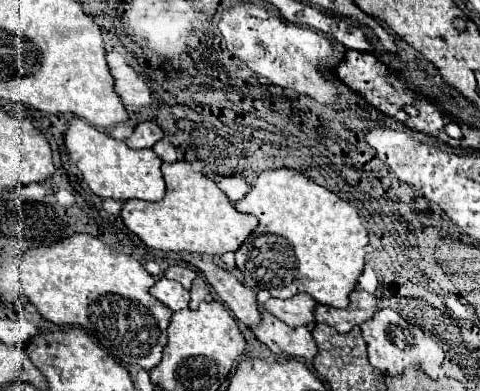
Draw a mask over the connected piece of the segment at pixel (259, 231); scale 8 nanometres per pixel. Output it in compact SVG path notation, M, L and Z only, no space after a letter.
M276 168L262 172L250 192L242 200L234 202L234 208L258 218L258 228L248 236L248 242L236 250L236 268L242 274L244 286L254 292L268 290L272 298L292 298L306 292L318 304L328 304L334 308L348 306L348 294L354 290L364 268L364 246L368 244L368 232L354 206L318 186L298 170Z

